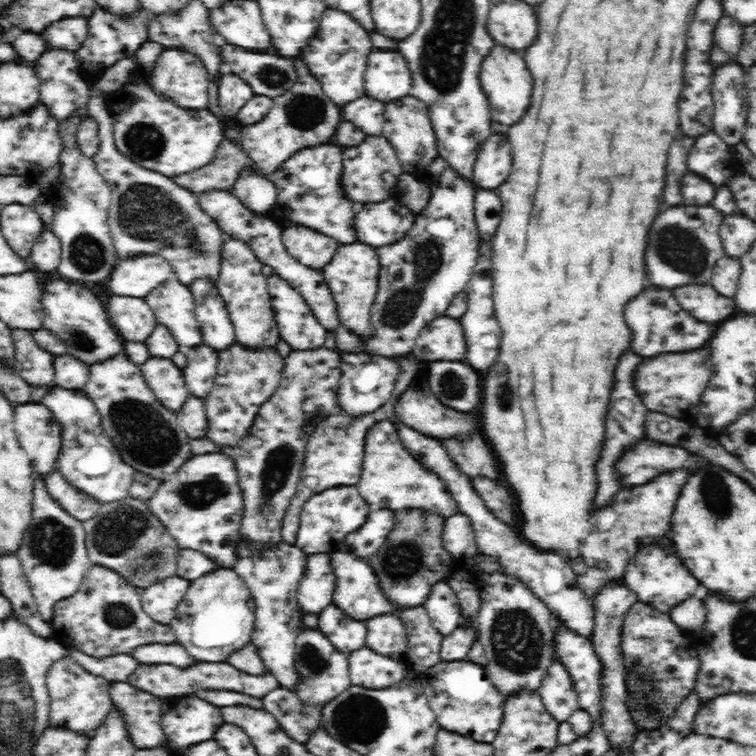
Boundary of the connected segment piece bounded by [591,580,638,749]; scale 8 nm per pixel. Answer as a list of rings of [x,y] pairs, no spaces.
[[[622,580],[610,581],[594,598],[593,598],[594,612],[594,628],[591,644],[593,645],[594,651],[597,656],[601,658],[601,666],[604,670],[601,673],[601,684],[604,686],[604,697],[601,699],[601,727],[608,734],[610,748],[615,749],[630,749],[632,741],[635,739],[637,730],[635,724],[631,721],[631,715],[627,711],[627,704],[624,701],[627,700],[625,682],[626,672],[624,672],[623,657],[620,655],[620,641],[623,634],[623,622],[625,620],[626,613],[630,610],[630,606],[634,602],[638,602],[636,595],[626,587]]]

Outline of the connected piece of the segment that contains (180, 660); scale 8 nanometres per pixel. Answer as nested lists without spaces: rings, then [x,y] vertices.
[[[180,644],[170,645],[144,645],[138,647],[132,654],[135,660],[146,665],[170,664],[180,668],[186,668],[197,664],[190,654]]]

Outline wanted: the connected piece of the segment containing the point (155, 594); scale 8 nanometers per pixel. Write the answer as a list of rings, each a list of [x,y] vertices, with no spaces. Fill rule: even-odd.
[[[174,575],[140,590],[144,612],[156,622],[169,625],[189,586],[189,580]]]

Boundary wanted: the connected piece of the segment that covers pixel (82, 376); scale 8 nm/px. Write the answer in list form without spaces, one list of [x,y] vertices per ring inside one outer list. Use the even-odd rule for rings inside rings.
[[[68,353],[54,355],[53,367],[53,382],[62,388],[81,390],[89,380],[89,365]]]

